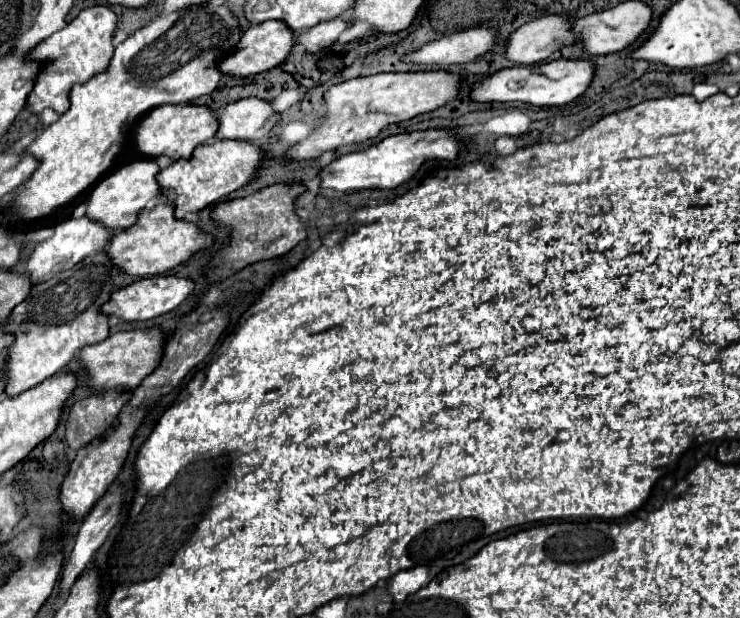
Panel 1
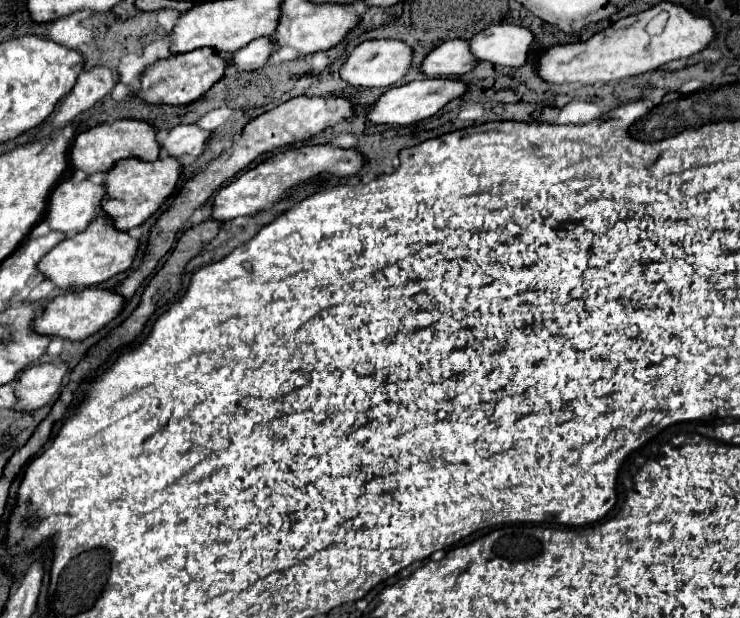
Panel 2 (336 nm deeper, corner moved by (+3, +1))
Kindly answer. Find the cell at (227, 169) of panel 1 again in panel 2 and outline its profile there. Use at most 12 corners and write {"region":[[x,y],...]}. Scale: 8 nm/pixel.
{"region":[[171,156],[119,160],[101,210],[121,232],[175,192]]}

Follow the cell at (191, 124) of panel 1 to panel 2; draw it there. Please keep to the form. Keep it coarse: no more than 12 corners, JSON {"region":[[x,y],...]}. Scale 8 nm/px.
{"region":[[141,120],[97,124],[75,136],[69,166],[85,174],[159,158]]}

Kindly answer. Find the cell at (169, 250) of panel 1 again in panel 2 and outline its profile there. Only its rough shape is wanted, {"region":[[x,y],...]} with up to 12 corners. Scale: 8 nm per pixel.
{"region":[[99,214],[39,260],[63,290],[127,270],[139,242]]}

